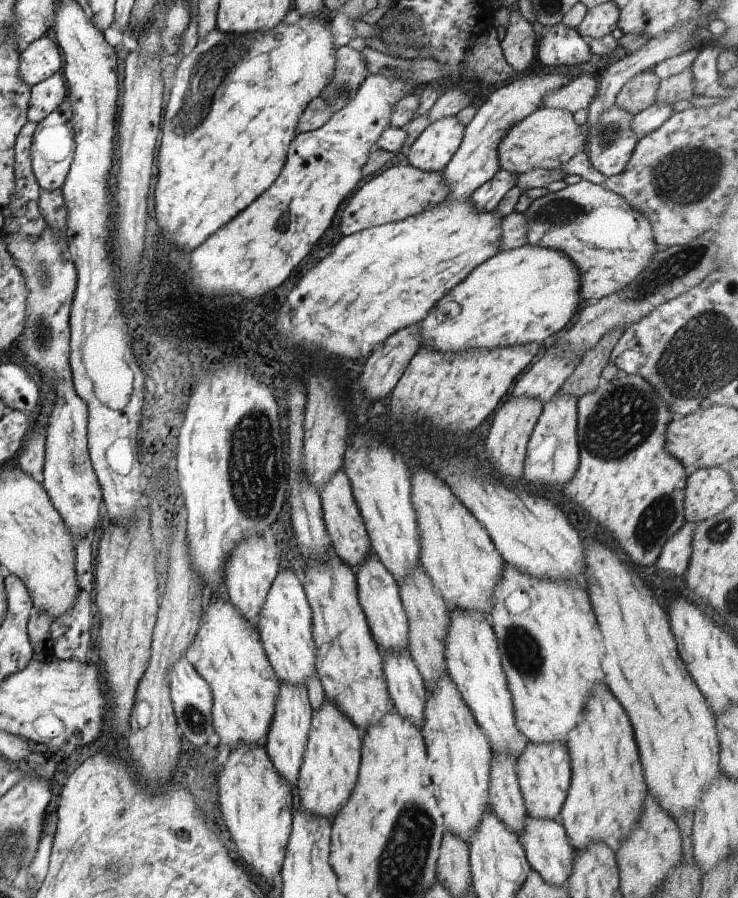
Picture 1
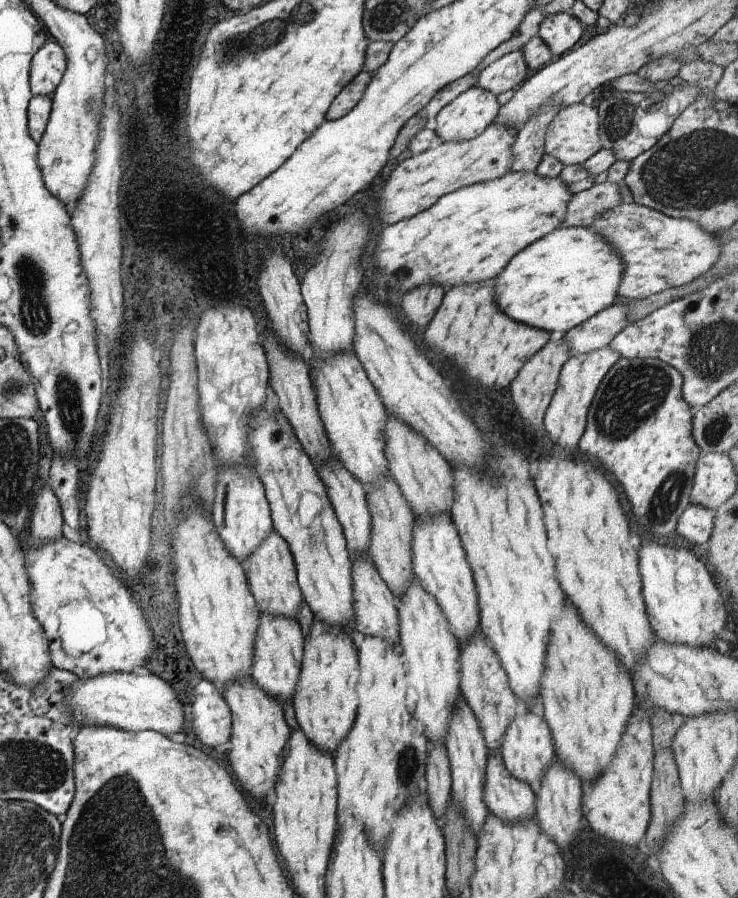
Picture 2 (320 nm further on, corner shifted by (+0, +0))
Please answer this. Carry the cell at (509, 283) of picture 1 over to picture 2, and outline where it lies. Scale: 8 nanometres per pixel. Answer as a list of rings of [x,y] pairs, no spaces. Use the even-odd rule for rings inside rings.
[[[560,227],[519,252],[495,280],[495,299],[513,321],[548,331],[568,332],[616,302],[625,264],[619,252],[590,227]]]

